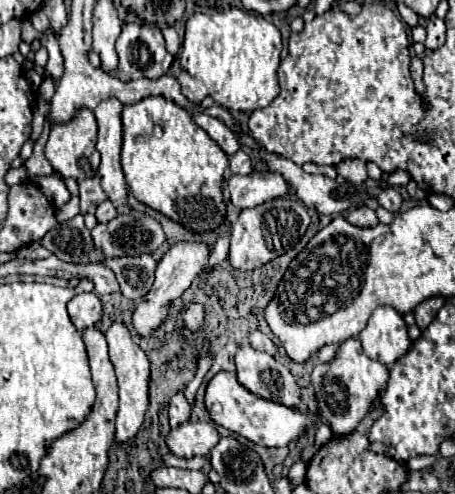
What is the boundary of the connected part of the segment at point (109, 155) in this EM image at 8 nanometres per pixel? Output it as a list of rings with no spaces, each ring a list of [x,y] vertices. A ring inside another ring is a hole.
[[[105,99],[95,107],[95,119],[99,125],[97,149],[101,153],[99,177],[107,197],[113,201],[119,213],[129,213],[127,205],[127,183],[121,171],[121,109],[123,103],[119,99]]]

